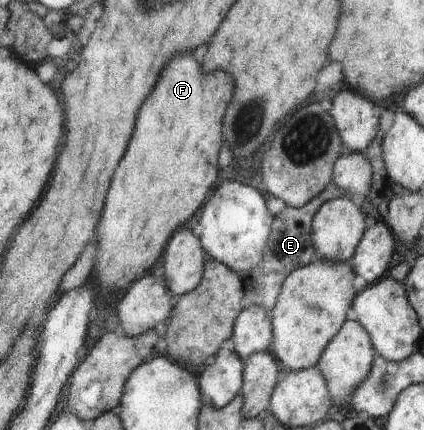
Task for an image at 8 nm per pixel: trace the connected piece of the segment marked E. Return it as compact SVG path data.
M334 182L329 183L319 194L311 198L301 207L285 206L275 217L267 239L267 248L263 252L262 261L257 268L247 272L244 278L248 305L262 306L271 312L275 306L283 281L300 266L316 261L319 256L312 237L312 220L319 207L328 200L343 196L341 190Z

